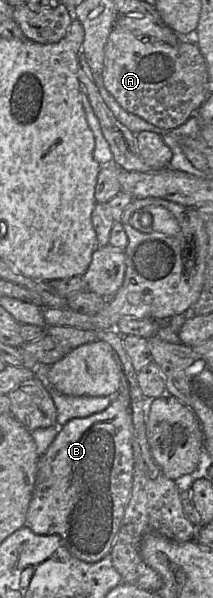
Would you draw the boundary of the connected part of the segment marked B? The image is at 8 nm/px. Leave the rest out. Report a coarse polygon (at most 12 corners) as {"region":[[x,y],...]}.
{"region":[[117,393],[39,459],[26,526],[108,556],[133,482]]}

